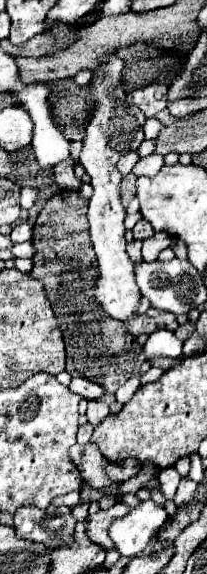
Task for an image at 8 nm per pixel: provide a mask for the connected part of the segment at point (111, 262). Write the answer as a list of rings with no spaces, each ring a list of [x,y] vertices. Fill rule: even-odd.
[[[108,53],[94,71],[92,97],[96,101],[96,111],[90,123],[86,125],[84,147],[80,153],[80,163],[84,165],[86,173],[91,177],[91,184],[94,185],[87,212],[89,232],[98,257],[98,273],[100,273],[94,291],[104,311],[118,321],[126,321],[138,315],[140,291],[134,279],[134,265],[130,263],[130,257],[126,253],[126,239],[124,239],[126,211],[120,199],[122,175],[116,169],[116,163],[122,155],[136,151],[138,145],[144,141],[142,127],[146,121],[142,111],[134,107],[134,103],[130,103],[130,97],[126,97],[122,89],[122,67],[124,67],[122,59],[118,59],[116,53]]]

